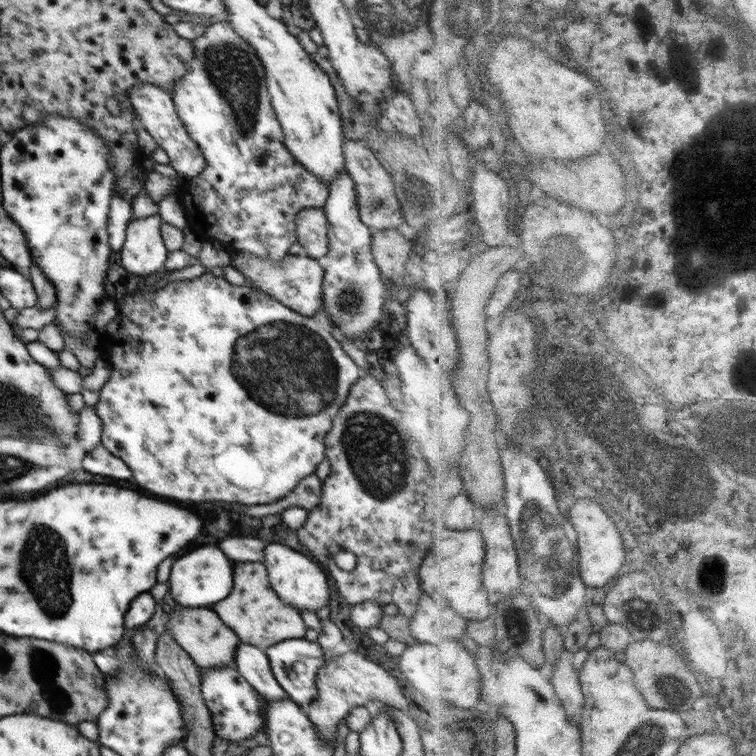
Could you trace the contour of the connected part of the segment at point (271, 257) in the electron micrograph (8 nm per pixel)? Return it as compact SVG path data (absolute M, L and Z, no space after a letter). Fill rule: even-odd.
M218 21L205 27L204 34L192 40L194 43L194 58L191 70L178 82L175 82L172 92L172 102L174 102L175 109L182 119L185 129L192 137L192 140L198 144L204 158L207 160L205 169L196 178L190 179L190 188L188 188L188 198L180 200L183 208L186 211L188 225L194 230L202 240L216 240L220 241L224 248L231 254L236 255L240 251L245 251L249 254L255 254L262 260L269 260L273 264L282 262L283 258L289 254L290 247L297 240L297 226L295 223L295 216L305 207L322 207L327 201L329 195L329 186L326 181L318 178L309 170L306 170L302 163L299 163L294 155L286 148L284 131L282 130L280 121L275 113L274 107L271 104L270 94L267 91L267 82L265 77L265 70L261 60L257 57L255 50L240 38L229 22Z

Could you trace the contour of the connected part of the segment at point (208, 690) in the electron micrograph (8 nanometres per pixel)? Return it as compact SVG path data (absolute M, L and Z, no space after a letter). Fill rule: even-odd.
M234 663L222 668L203 668L201 693L209 708L215 734L226 738L227 741L240 744L249 739L266 722L266 719L261 716L262 696L252 688L249 682L246 682Z

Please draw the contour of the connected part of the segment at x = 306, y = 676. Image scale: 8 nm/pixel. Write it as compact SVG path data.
M290 638L290 640L282 640L274 646L269 646L266 656L269 658L271 671L280 686L286 691L287 698L306 708L318 694L317 674L325 665L326 659L321 646L317 642L308 641L305 638Z

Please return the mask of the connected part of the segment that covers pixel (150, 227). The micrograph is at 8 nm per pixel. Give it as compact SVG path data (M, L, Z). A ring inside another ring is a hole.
M159 213L129 220L118 259L124 270L144 276L163 269L169 250L163 241L160 225Z

